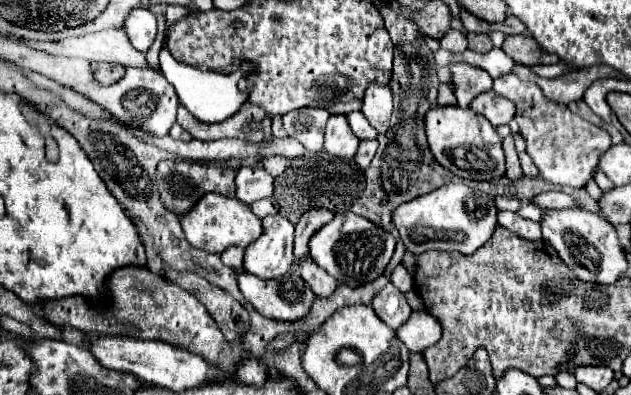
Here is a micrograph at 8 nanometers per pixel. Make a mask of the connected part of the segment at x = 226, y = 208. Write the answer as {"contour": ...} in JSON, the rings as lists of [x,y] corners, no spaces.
{"contour":[[[207,192],[191,208],[191,212],[185,212],[179,220],[181,220],[181,228],[183,228],[189,244],[193,244],[195,248],[201,248],[205,252],[215,252],[215,254],[221,254],[229,246],[247,248],[263,232],[261,220],[251,212],[249,206],[241,204],[237,198],[227,198],[227,196],[215,194],[215,192]]]}

